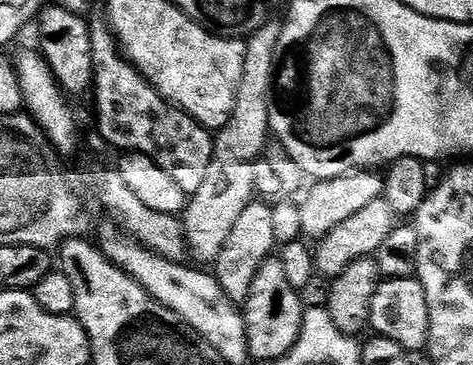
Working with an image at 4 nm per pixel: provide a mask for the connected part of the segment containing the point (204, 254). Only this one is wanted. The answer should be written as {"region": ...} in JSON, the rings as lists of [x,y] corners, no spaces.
{"region":[[[214,137],[213,167],[211,176],[213,183],[208,187],[206,194],[192,195],[183,215],[185,237],[191,256],[199,262],[214,263],[222,252],[227,238],[235,223],[243,214],[256,195],[255,172],[256,165],[245,168],[245,164],[252,164],[249,160],[229,160],[229,164],[221,164],[221,140]]]}

